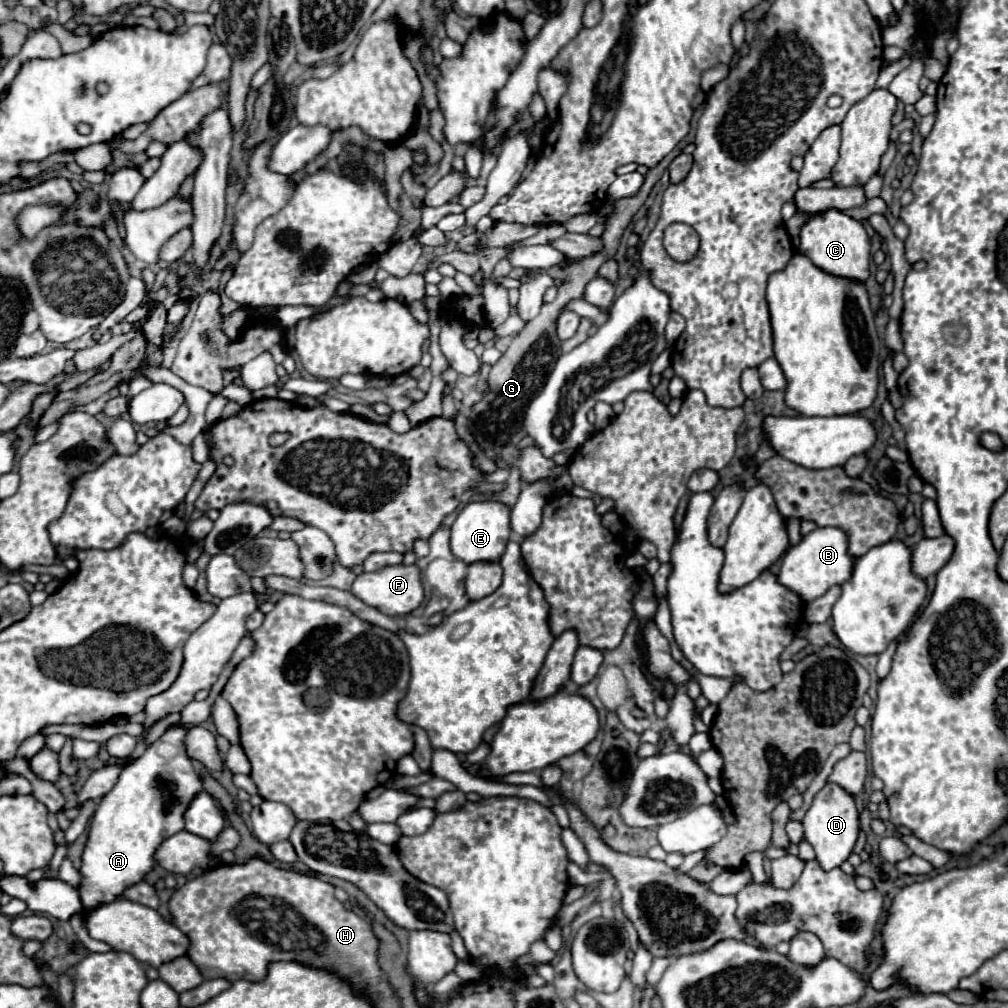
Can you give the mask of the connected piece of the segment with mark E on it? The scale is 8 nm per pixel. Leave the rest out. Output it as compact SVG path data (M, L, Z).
M483 499L483 501L471 501L467 503L453 527L451 527L451 551L455 557L463 559L465 563L475 563L475 561L497 561L505 545L511 537L511 523L509 523L509 513L511 509L501 503L499 499Z

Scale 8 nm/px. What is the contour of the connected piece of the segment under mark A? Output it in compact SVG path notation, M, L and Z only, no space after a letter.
M167 729L141 757L125 765L113 789L101 797L83 851L81 901L87 909L109 903L155 867L153 853L163 839L183 829L183 813L191 799L203 791L201 779L185 751L185 729Z

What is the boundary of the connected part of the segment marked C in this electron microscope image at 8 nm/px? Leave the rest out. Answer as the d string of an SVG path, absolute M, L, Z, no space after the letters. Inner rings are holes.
M829 209L825 213L815 215L819 221L823 221L819 227L817 225L807 225L807 229L801 229L799 235L799 251L805 253L811 263L819 269L823 269L829 275L835 277L847 277L853 281L867 281L869 277L869 259L871 259L871 241L863 229L863 225L841 211Z

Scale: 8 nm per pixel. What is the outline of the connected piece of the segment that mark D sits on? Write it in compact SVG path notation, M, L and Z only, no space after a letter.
M827 783L815 797L811 807L803 817L805 839L813 845L817 853L817 861L825 871L839 867L853 851L853 845L859 837L859 813L855 805L855 797L847 793L843 787L835 783Z

